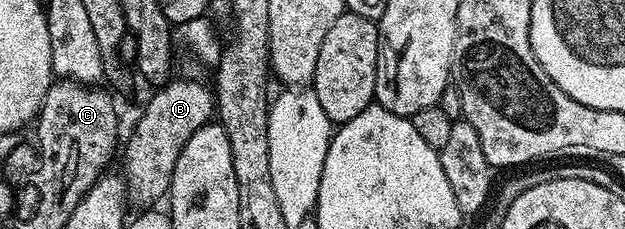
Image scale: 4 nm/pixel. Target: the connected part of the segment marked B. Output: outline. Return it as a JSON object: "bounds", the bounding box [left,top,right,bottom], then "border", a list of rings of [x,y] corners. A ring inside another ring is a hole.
{"bounds":[122,79,214,206],"border":[[[169,79],[168,83],[161,84],[155,89],[156,92],[148,100],[148,105],[144,108],[144,113],[140,116],[140,121],[136,124],[136,129],[132,132],[132,137],[128,140],[128,145],[123,145],[124,168],[122,175],[126,181],[128,189],[128,200],[131,203],[144,204],[140,206],[152,206],[155,200],[163,201],[168,194],[168,187],[172,184],[174,166],[178,166],[178,154],[186,142],[204,124],[209,123],[214,116],[214,92],[211,87],[199,84],[196,80],[176,80]]]}

